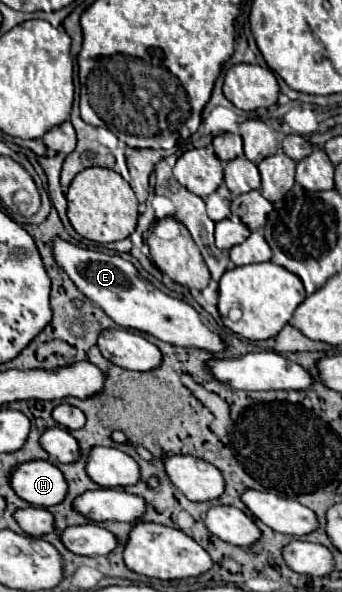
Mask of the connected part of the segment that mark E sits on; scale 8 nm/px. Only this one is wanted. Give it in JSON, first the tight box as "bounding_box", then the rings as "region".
{"bounding_box":[54,238,226,354],"region":[[[60,238],[54,240],[54,258],[58,262],[60,268],[66,270],[66,274],[72,278],[72,282],[78,286],[78,290],[88,296],[94,304],[98,304],[118,326],[122,328],[132,328],[132,330],[140,330],[140,332],[146,332],[162,342],[168,342],[168,344],[174,344],[174,346],[186,346],[186,348],[200,348],[200,350],[206,350],[210,354],[218,354],[218,352],[224,352],[226,350],[226,342],[222,340],[222,336],[214,330],[210,330],[202,320],[200,320],[200,314],[186,302],[178,300],[178,298],[170,298],[168,294],[160,292],[158,288],[154,288],[146,278],[142,278],[136,270],[136,266],[120,256],[110,256],[110,254],[104,254],[104,252],[96,252],[96,250],[86,250],[86,248],[78,248],[70,242],[64,242]]]}

